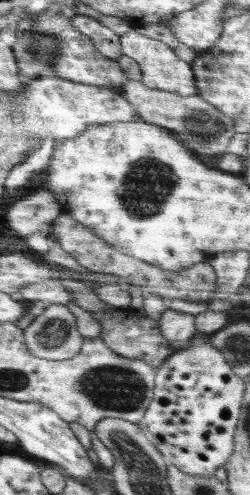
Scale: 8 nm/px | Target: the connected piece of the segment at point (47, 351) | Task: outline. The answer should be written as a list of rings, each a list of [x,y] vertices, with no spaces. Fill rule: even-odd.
[[[47,304],[45,309],[38,311],[33,321],[23,329],[27,348],[37,357],[51,360],[67,360],[73,358],[82,347],[84,338],[76,327],[75,315],[68,305]]]

